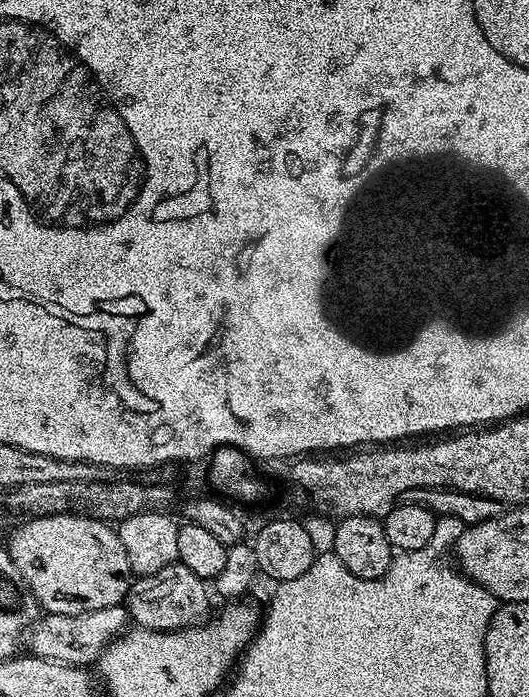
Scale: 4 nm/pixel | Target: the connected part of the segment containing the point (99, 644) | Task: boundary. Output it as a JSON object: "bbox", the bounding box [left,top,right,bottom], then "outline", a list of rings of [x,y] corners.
{"bbox":[26,604,130,666],"outline":[[[124,604],[106,606],[102,610],[90,610],[82,614],[44,614],[32,625],[26,636],[27,651],[34,656],[41,656],[47,660],[56,660],[59,664],[75,664],[88,666],[99,660],[100,653],[118,636],[124,635],[129,627],[130,617]]]}

